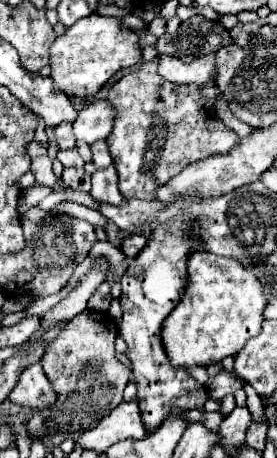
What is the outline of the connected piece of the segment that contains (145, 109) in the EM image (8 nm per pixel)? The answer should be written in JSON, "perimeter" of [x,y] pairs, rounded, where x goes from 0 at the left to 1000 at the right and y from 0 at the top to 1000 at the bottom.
{"perimeter":[[[570,124],[505,138],[412,181],[390,199],[390,221],[419,255],[383,308],[433,382],[433,421],[455,434],[549,434],[549,417],[643,382],[671,360],[765,338],[816,338],[866,308],[773,251],[765,221],[787,203],[773,172],[744,186],[635,186],[585,172],[570,164]]]}

